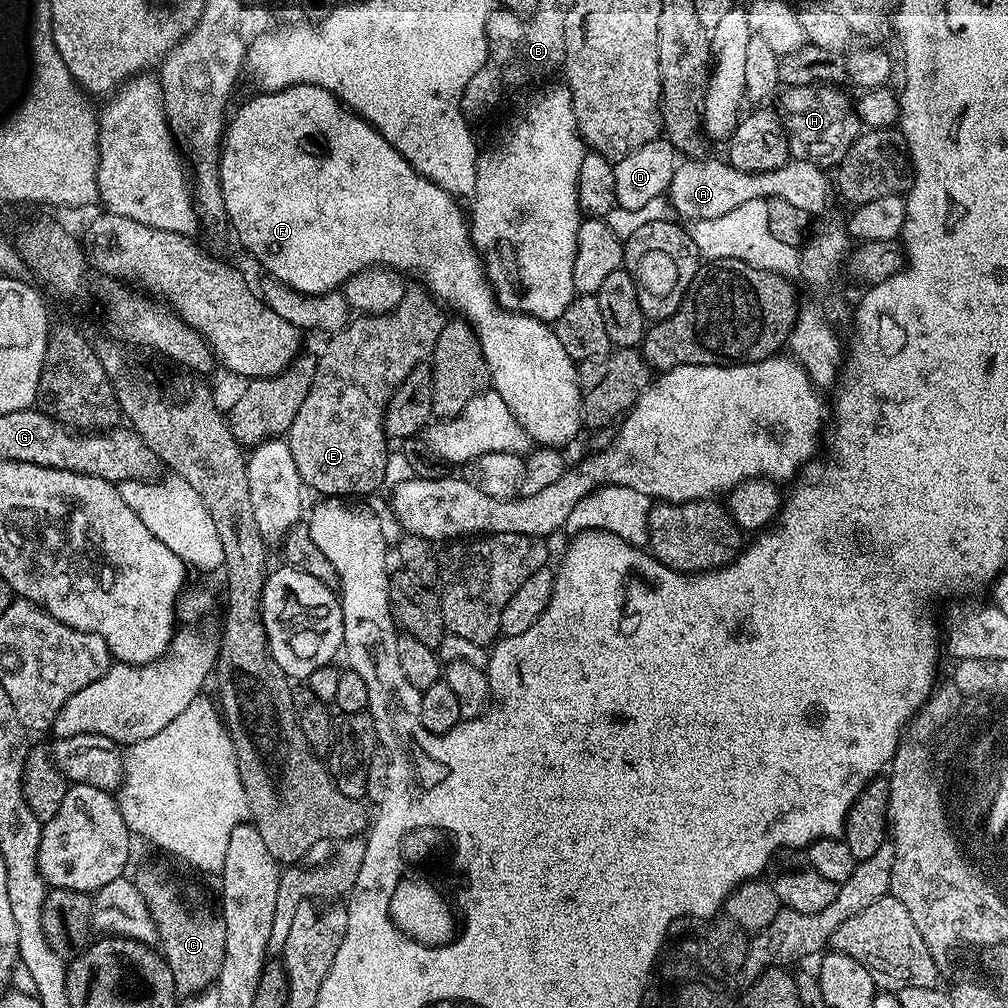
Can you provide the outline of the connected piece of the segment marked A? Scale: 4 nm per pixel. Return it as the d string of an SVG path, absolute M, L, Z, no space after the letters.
M688 158L677 163L674 170L674 178L670 182L666 196L670 201L670 208L673 213L685 216L688 222L695 222L704 219L718 219L724 214L730 214L736 207L742 206L744 202L751 199L773 200L782 198L782 202L791 202L798 206L798 210L809 214L820 212L828 204L828 188L830 192L830 180L828 180L819 163L808 158L792 158L788 163L765 172L743 172L729 164L727 159L708 160L709 158Z

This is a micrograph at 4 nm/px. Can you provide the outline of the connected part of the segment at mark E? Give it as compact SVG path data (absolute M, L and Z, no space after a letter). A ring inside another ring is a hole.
M405 295L396 308L377 316L357 315L340 331L331 333L327 337L328 345L318 352L310 394L306 394L302 406L298 406L298 414L294 414L294 420L290 422L286 439L301 481L320 492L319 495L346 498L348 494L370 494L381 486L386 476L390 445L389 437L384 435L384 411L388 399L414 366L431 357L438 334L442 334L446 323L446 316L435 308L437 305L427 295L424 296Z

